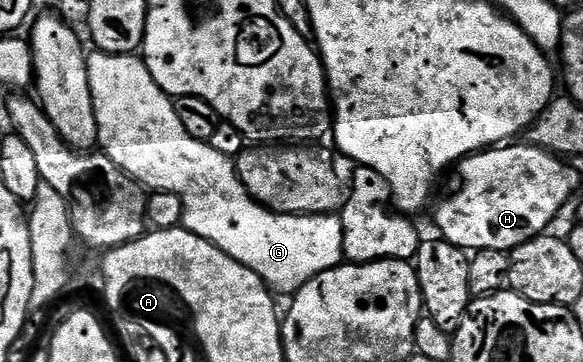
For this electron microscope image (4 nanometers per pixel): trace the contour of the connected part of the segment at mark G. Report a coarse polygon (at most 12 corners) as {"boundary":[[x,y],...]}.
{"boundary":[[88,55],[99,146],[184,229],[292,296],[337,214],[276,214],[179,124],[144,57]]}

